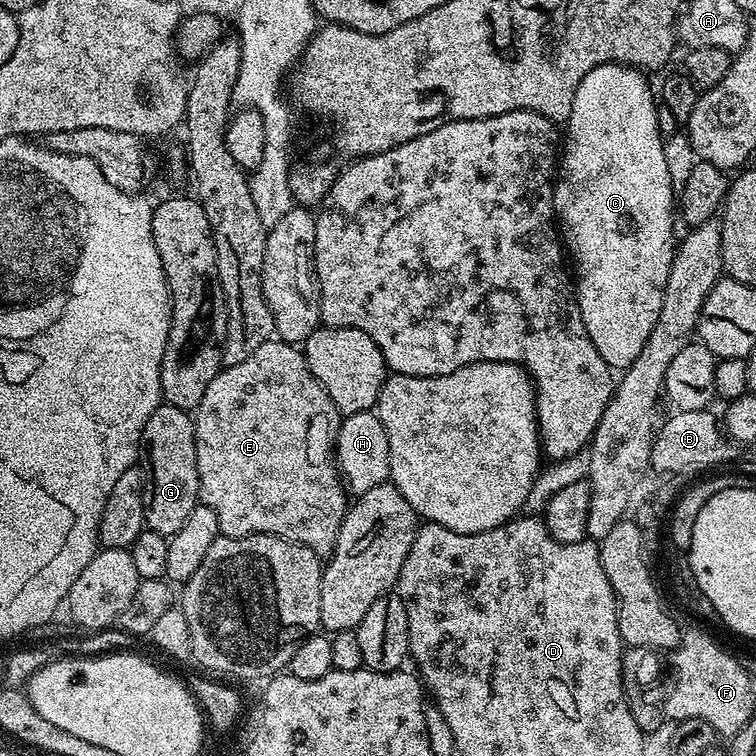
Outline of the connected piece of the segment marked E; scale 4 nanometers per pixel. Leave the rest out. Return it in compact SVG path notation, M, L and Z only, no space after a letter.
M273 338L262 342L246 362L238 362L238 366L221 367L220 373L206 386L206 394L202 394L202 402L194 409L194 423L196 425L196 461L198 462L198 482L200 483L199 503L210 506L214 514L218 514L218 526L222 536L277 536L290 542L298 542L321 558L331 557L338 530L344 521L344 513L350 507L349 497L346 495L345 485L342 483L338 461L336 459L336 435L340 429L342 413L336 409L334 402L326 394L326 390L310 374L306 366L303 351L297 345L287 344L284 340Z

